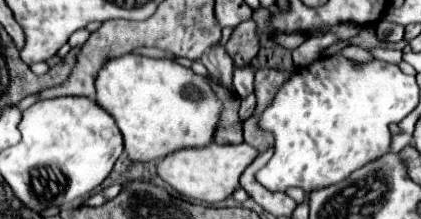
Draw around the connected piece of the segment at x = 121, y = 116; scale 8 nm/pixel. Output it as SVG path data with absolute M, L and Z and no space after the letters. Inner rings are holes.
M133 53L109 59L95 79L95 89L95 103L115 119L125 141L125 151L133 161L157 161L161 155L177 151L177 147L203 147L205 143L213 141L215 123L221 113L221 101L215 97L205 77L195 75L191 69L181 67L171 59L151 59Z

